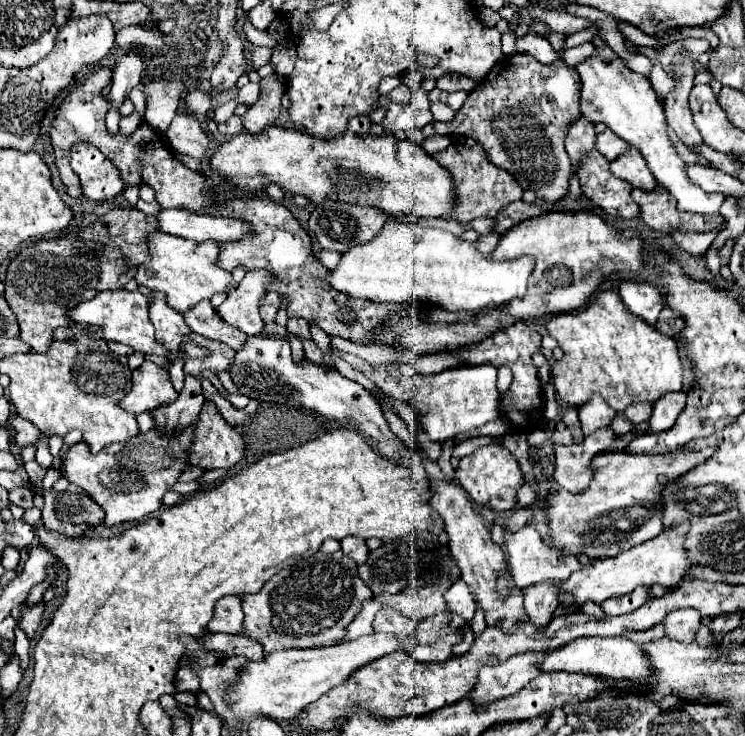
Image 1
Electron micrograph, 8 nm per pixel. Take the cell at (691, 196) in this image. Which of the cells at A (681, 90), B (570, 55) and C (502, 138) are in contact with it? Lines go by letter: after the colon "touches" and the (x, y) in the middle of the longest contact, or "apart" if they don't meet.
A: touches (666, 116)
B: touches (586, 59)
C: touches (580, 90)

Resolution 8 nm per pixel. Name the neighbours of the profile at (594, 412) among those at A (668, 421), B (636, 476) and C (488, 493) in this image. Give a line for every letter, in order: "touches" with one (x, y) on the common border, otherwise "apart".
A: apart
B: apart
C: apart

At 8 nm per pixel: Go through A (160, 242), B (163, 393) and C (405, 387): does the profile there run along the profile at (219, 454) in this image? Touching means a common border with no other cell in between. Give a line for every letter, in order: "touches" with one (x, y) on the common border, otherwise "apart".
A: apart
B: apart
C: apart

